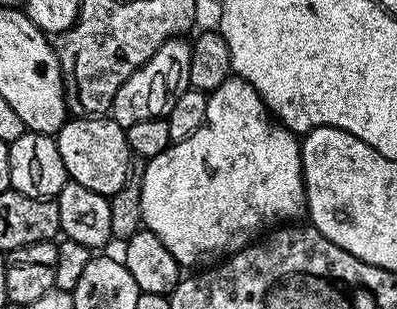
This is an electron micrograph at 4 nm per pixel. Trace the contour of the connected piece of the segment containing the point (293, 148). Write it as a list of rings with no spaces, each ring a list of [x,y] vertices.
[[[236,77],[227,78],[223,81],[223,85],[219,85],[219,89],[208,92],[208,97],[205,124],[199,129],[195,129],[195,133],[191,133],[189,139],[184,139],[178,143],[171,142],[165,151],[150,158],[144,164],[146,165],[145,172],[140,172],[139,175],[141,192],[143,193],[143,217],[141,222],[148,230],[155,233],[155,237],[159,237],[159,241],[163,241],[163,245],[167,245],[171,257],[175,257],[178,265],[185,269],[188,269],[188,267],[193,267],[189,269],[205,269],[210,265],[216,265],[228,259],[234,251],[243,250],[250,243],[262,238],[270,229],[296,220],[293,218],[300,211],[302,214],[307,207],[305,185],[301,182],[301,145],[298,136],[286,129],[283,124],[271,118],[269,108],[259,97],[259,93],[247,81]]]

